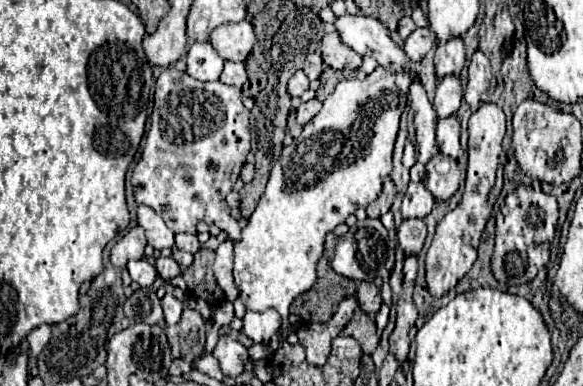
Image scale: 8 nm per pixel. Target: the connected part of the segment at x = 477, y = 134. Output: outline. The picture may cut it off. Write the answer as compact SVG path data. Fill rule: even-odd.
M481 104L477 112L469 118L469 168L465 178L465 190L459 206L447 212L437 224L437 232L427 250L425 270L427 270L427 286L429 292L437 298L445 296L455 284L469 272L473 262L477 260L477 248L481 242L481 234L491 216L491 200L489 192L495 186L495 172L499 166L499 156L503 152L503 136L505 136L505 114L497 104Z

